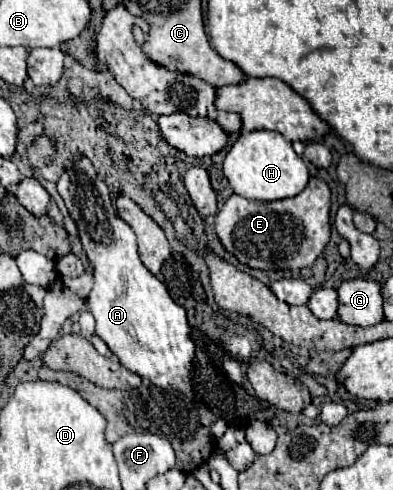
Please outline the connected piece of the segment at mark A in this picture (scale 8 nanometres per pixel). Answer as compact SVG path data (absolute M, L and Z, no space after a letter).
M80 156L66 168L64 180L58 180L58 194L62 196L72 220L78 226L78 236L82 248L94 270L94 286L88 296L88 310L96 318L96 334L108 344L108 348L118 356L118 360L138 376L150 380L158 388L174 388L182 394L192 394L190 368L194 358L194 342L190 338L190 324L186 320L186 310L178 306L168 294L166 286L142 264L136 246L134 230L120 218L106 182L100 178L98 168L88 156Z

